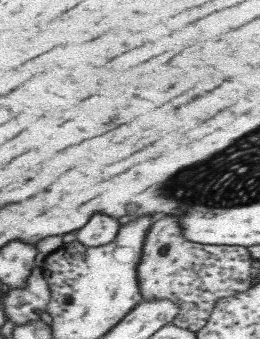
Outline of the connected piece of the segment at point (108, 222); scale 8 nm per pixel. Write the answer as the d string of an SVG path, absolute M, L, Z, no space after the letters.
M92 215L92 219L76 230L76 241L84 247L102 247L115 239L118 228L119 224L113 217Z

